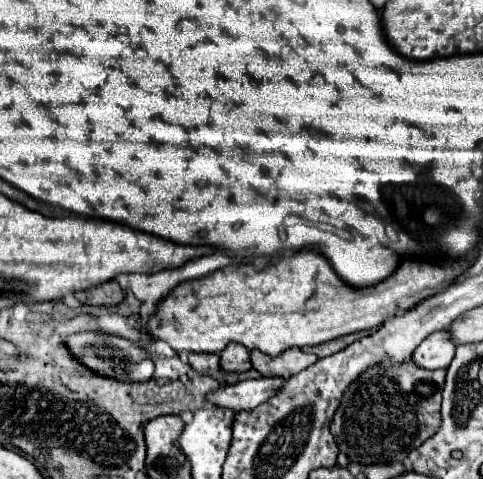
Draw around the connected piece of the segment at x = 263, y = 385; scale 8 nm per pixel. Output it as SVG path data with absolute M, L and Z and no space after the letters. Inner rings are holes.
M257 378L257 380L243 380L233 386L219 388L217 392L209 394L209 402L231 408L235 412L253 410L259 404L267 402L279 388L283 388L285 378Z

